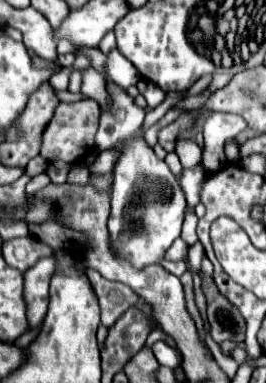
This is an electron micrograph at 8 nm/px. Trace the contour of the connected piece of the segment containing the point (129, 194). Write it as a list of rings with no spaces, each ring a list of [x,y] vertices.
[[[75,47],[77,55],[85,55],[95,71],[99,71],[107,81],[109,101],[107,107],[101,109],[99,131],[95,135],[95,149],[105,151],[121,145],[121,153],[115,161],[111,171],[113,185],[111,185],[111,213],[107,221],[109,243],[115,255],[127,261],[133,269],[145,269],[147,265],[155,265],[163,259],[165,251],[171,243],[181,235],[183,225],[183,211],[185,211],[185,195],[167,167],[163,159],[155,155],[155,151],[145,143],[143,137],[143,121],[145,109],[141,109],[125,89],[113,83],[105,73],[107,55],[97,47]]]

